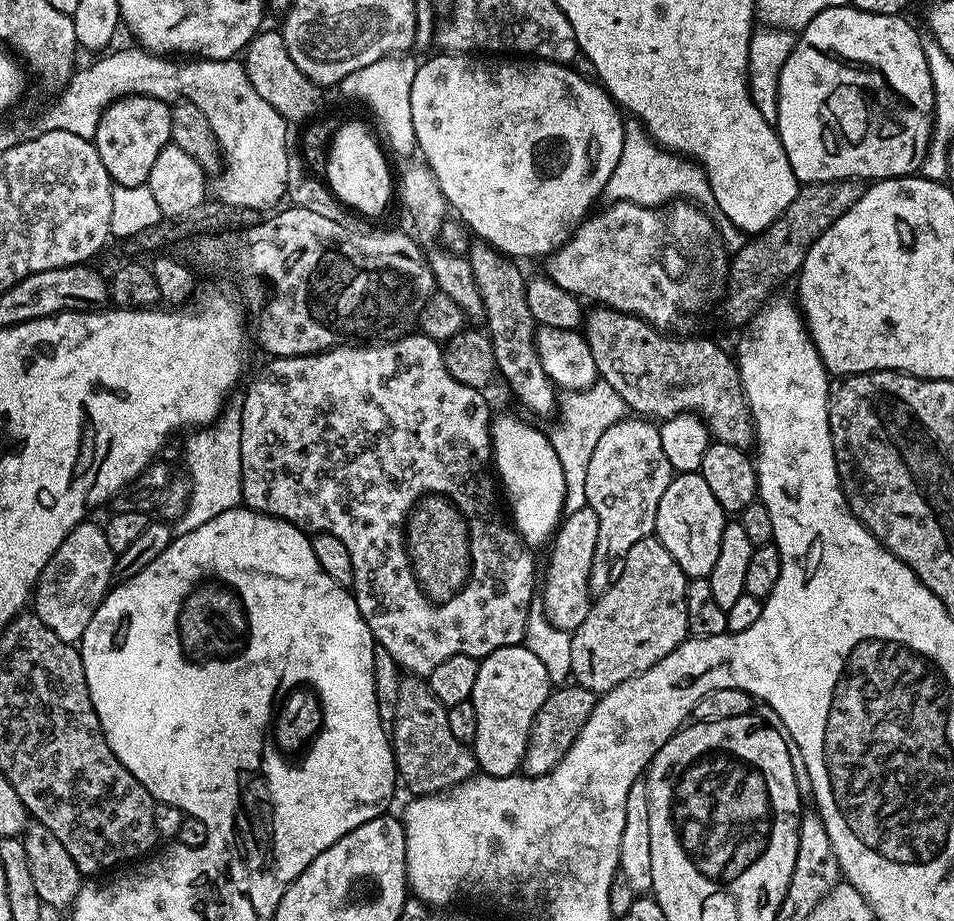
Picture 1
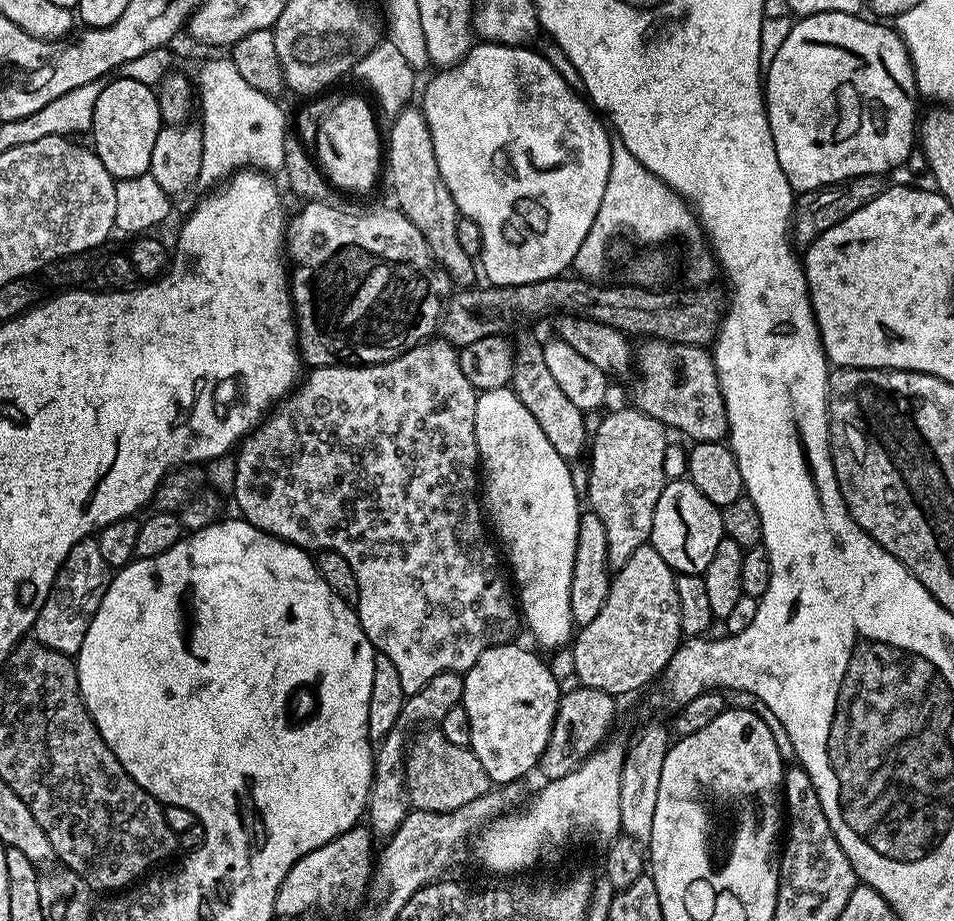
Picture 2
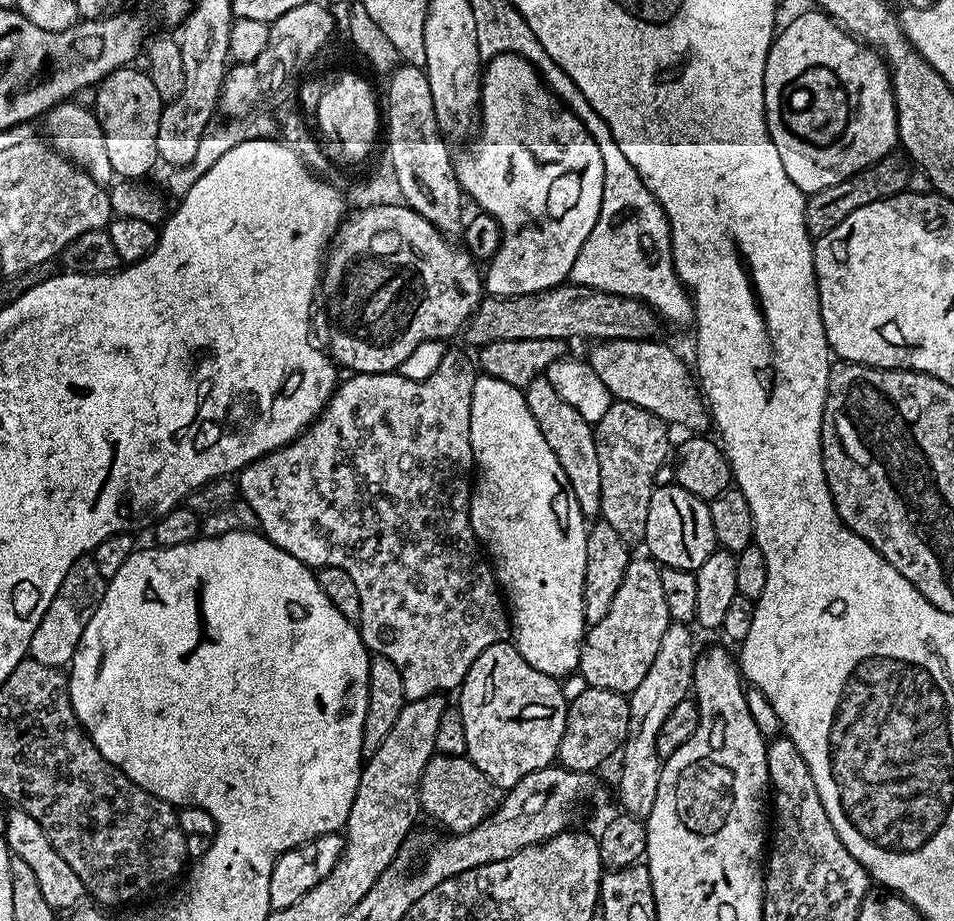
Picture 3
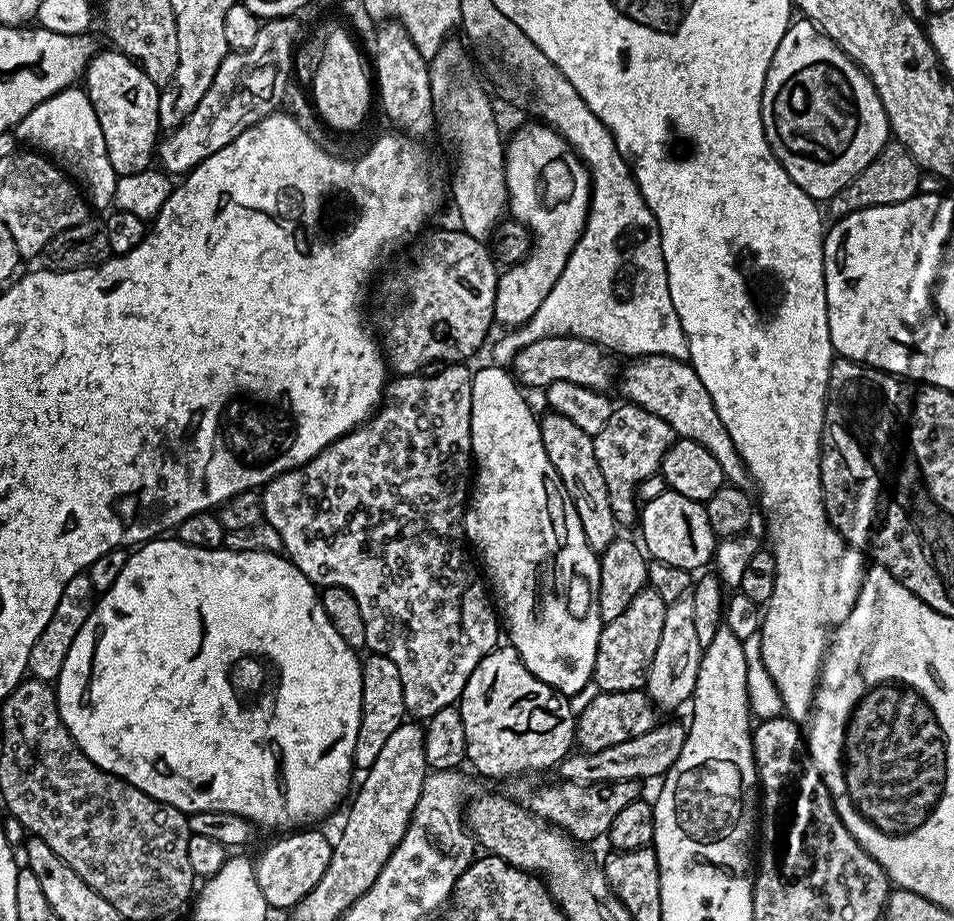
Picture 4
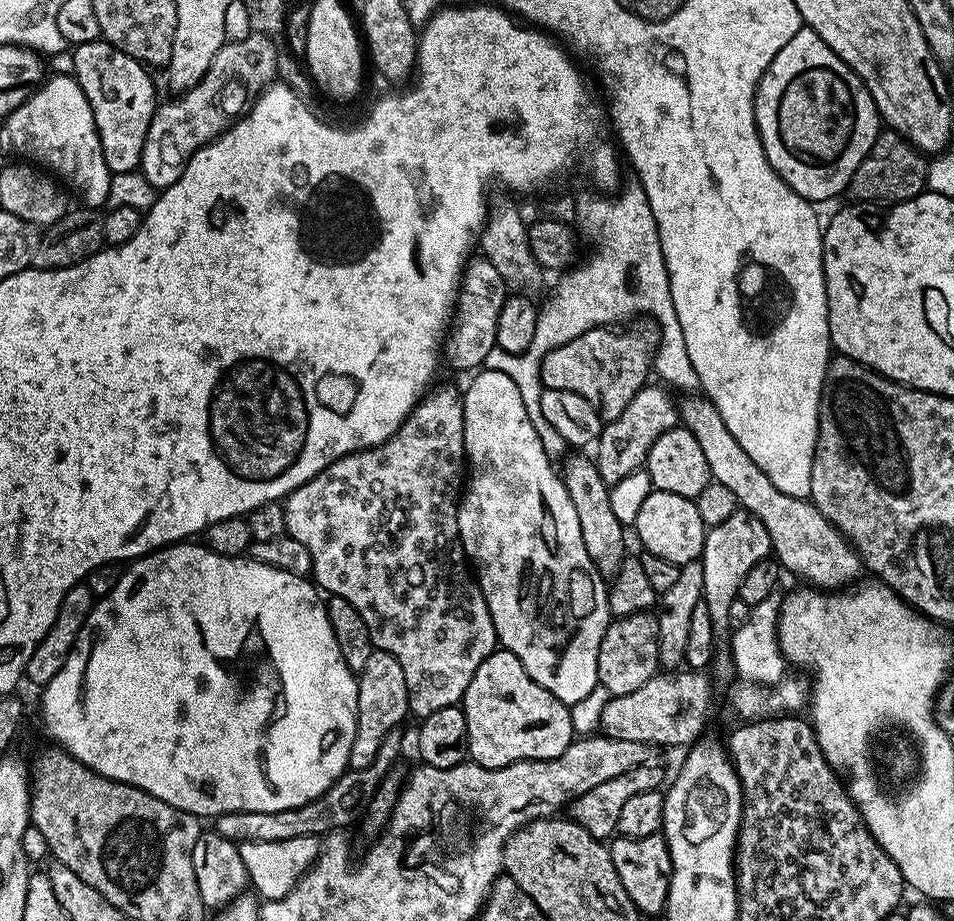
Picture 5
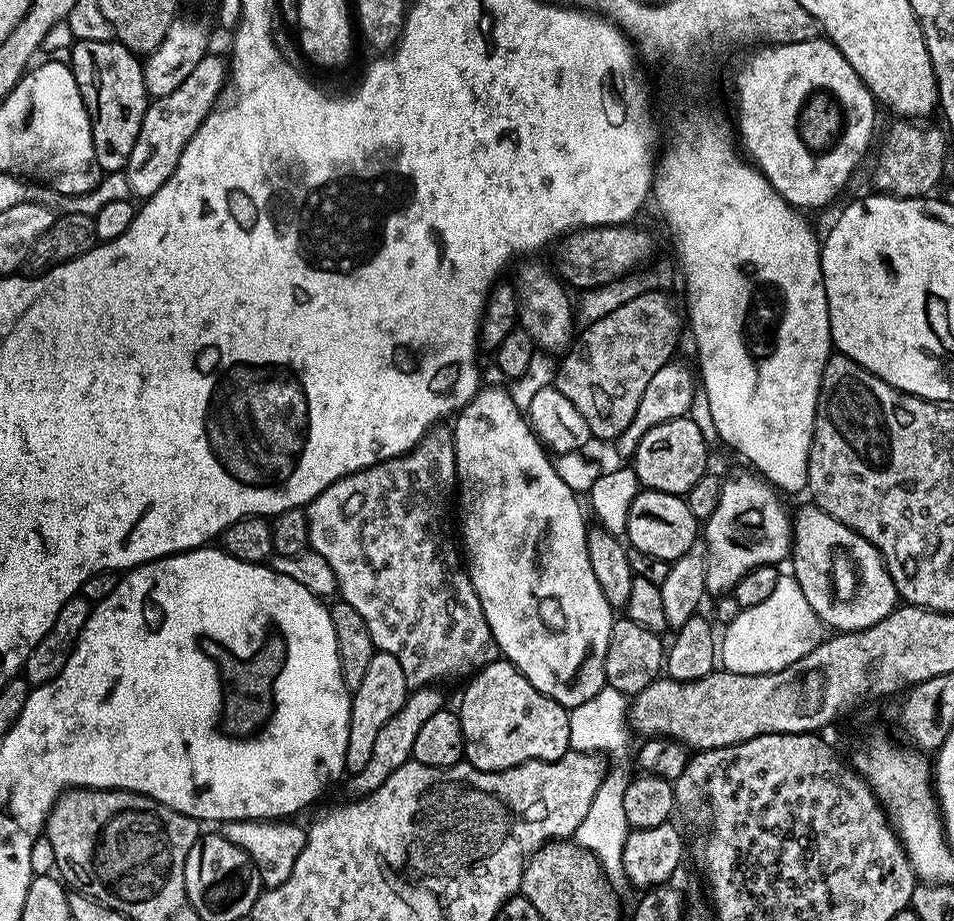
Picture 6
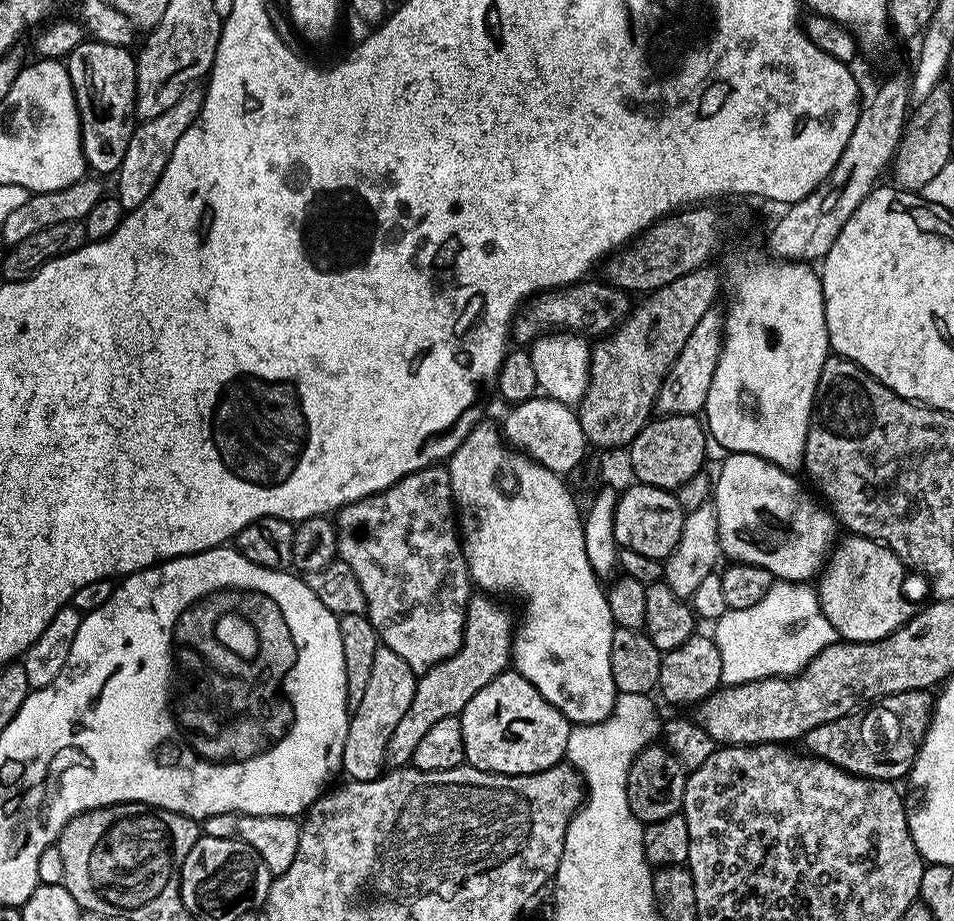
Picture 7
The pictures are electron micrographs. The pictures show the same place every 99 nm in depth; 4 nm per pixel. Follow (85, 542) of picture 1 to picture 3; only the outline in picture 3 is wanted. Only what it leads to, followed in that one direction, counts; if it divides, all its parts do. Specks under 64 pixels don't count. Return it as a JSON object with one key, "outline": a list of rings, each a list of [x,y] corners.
{"outline":[[[86,555],[70,570],[66,570],[66,578],[62,578],[62,586],[58,586],[58,594],[54,602],[46,610],[38,630],[34,630],[34,638],[28,643],[28,656],[34,662],[42,662],[42,666],[63,669],[71,665],[74,654],[78,650],[78,642],[98,606],[104,597],[106,581],[98,574],[98,566],[94,566],[91,555]]]}

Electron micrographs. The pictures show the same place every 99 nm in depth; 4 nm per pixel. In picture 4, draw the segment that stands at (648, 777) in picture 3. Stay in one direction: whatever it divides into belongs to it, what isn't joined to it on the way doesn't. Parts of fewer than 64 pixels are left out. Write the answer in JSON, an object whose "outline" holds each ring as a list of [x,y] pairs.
{"outline":[[[686,595],[668,605],[658,650],[654,653],[654,662],[650,662],[648,667],[644,690],[657,709],[675,711],[681,707],[676,696],[690,698],[694,694],[694,686],[698,682],[698,662],[702,662],[703,653],[704,645],[698,642],[694,627],[694,602],[691,595]]]}

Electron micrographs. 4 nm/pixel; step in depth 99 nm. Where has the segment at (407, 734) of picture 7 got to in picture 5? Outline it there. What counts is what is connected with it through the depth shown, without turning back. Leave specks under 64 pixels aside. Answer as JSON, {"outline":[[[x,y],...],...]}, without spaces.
{"outline":[[[399,731],[386,734],[382,746],[378,750],[378,758],[370,762],[362,770],[343,772],[314,802],[306,802],[306,806],[294,806],[294,810],[274,810],[263,812],[262,810],[238,810],[237,812],[222,812],[215,817],[214,830],[222,838],[226,838],[235,844],[246,842],[286,842],[290,838],[310,838],[311,836],[325,837],[330,832],[348,830],[352,823],[359,821],[365,815],[374,798],[374,794],[380,789],[380,784],[385,776],[393,771],[396,759],[400,756]]]}

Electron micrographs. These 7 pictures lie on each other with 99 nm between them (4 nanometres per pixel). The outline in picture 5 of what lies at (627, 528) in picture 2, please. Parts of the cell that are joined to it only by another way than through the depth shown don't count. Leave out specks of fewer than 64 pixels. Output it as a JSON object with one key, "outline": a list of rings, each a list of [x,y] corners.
{"outline":[[[644,385],[638,394],[630,400],[626,410],[618,418],[607,421],[596,440],[594,459],[596,469],[608,485],[614,485],[630,473],[641,469],[646,463],[650,446],[666,432],[677,427],[679,423],[679,409],[673,402],[668,391],[661,385]]]}

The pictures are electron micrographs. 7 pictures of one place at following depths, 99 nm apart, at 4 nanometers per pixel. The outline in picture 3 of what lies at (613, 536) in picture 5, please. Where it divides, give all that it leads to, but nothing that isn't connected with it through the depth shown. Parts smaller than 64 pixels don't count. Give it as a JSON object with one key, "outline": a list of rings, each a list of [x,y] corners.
{"outline":[[[547,375],[535,376],[524,389],[524,393],[527,398],[527,408],[530,410],[530,414],[534,414],[534,418],[538,421],[538,430],[542,430],[542,438],[546,438],[550,450],[554,450],[554,458],[558,458],[558,466],[562,466],[562,470],[566,470],[566,478],[574,490],[574,498],[578,502],[582,514],[585,518],[599,517],[601,515],[602,479],[598,454],[595,453],[593,425],[588,424],[586,418],[582,418],[582,414],[578,414],[578,410],[574,410],[574,406],[570,406],[570,402],[562,402],[562,398],[558,398],[554,386],[550,386]]]}

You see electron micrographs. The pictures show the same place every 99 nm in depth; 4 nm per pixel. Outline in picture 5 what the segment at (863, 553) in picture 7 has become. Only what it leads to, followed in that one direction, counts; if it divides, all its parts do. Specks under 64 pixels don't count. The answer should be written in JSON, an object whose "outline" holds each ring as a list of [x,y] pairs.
{"outline":[[[692,394],[686,400],[688,401],[684,405],[683,403],[679,405],[679,419],[683,427],[688,428],[690,434],[694,434],[694,438],[698,438],[698,446],[702,446],[702,454],[706,454],[706,466],[710,466],[712,480],[722,482],[722,486],[728,487],[733,492],[737,505],[743,511],[754,514],[754,518],[758,518],[758,522],[766,526],[766,534],[770,534],[772,552],[781,569],[785,573],[793,572],[794,575],[801,576],[804,579],[801,581],[807,582],[817,590],[844,590],[855,585],[861,579],[862,561],[859,552],[848,543],[848,539],[812,505],[811,499],[803,500],[794,498],[790,494],[782,494],[782,490],[778,490],[778,486],[770,482],[762,466],[756,465],[754,458],[750,458],[750,454],[746,454],[746,450],[738,446],[734,434],[726,430],[722,414],[718,414],[718,410],[707,396]]]}

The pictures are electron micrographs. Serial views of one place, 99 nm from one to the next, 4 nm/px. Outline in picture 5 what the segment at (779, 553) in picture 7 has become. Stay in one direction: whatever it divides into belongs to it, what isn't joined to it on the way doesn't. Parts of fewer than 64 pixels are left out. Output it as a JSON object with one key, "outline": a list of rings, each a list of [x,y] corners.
{"outline":[[[737,510],[718,526],[707,529],[704,534],[704,552],[700,556],[702,566],[702,603],[706,610],[710,610],[712,631],[723,634],[729,631],[730,602],[734,602],[740,595],[742,578],[750,571],[750,566],[769,559],[772,552],[770,534],[766,534],[766,526],[754,518],[754,514]]]}

